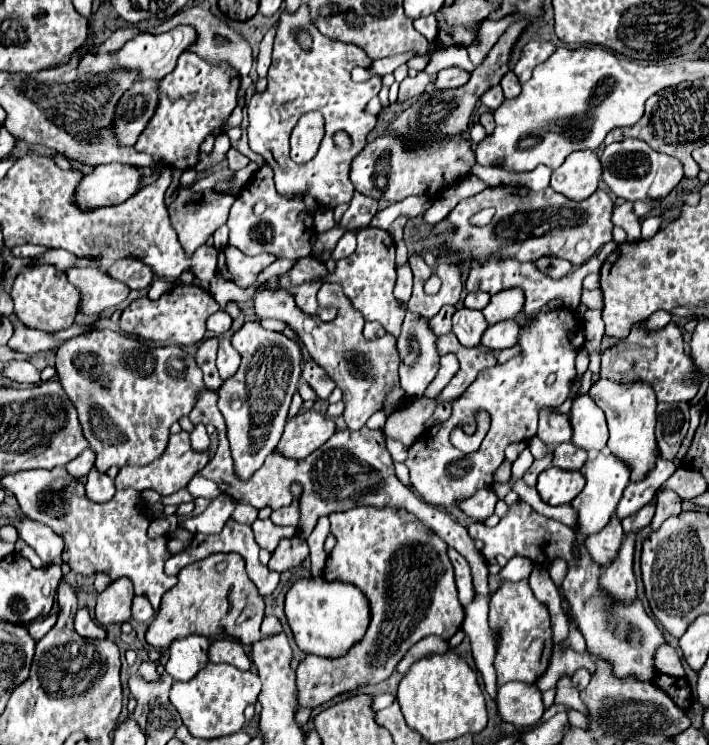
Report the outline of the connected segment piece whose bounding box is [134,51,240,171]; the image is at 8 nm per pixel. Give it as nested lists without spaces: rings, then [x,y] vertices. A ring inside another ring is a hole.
[[[184,51],[172,73],[158,81],[160,103],[156,105],[156,115],[148,121],[148,127],[140,133],[136,141],[136,151],[144,151],[160,159],[160,165],[174,167],[180,171],[194,169],[200,155],[200,145],[208,135],[222,133],[232,109],[236,107],[236,97],[240,89],[240,75],[230,65],[212,67],[196,53]]]

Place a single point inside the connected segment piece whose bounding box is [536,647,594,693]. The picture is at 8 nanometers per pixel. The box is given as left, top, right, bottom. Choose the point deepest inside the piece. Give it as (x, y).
(566, 663)

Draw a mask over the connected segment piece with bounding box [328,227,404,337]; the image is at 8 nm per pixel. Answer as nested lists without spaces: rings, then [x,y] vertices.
[[[366,227],[358,233],[358,247],[350,257],[336,261],[336,271],[328,273],[328,281],[338,281],[344,285],[344,293],[350,297],[354,309],[362,311],[364,319],[376,319],[386,333],[392,337],[400,335],[404,309],[398,305],[396,297],[392,295],[396,283],[396,265],[394,265],[394,241],[392,237],[374,227]]]

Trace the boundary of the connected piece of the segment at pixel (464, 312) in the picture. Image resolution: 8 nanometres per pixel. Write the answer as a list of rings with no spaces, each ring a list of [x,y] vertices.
[[[462,307],[452,317],[452,333],[458,337],[458,341],[464,347],[476,347],[476,343],[480,343],[480,337],[486,327],[488,327],[488,323],[486,323],[482,311]]]

